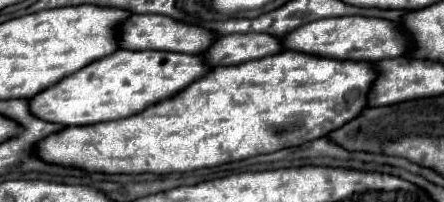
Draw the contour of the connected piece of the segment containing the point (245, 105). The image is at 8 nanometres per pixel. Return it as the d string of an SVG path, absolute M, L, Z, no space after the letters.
M289 50L259 58L255 62L245 62L245 64L225 66L225 68L219 66L219 68L213 68L207 76L203 76L203 80L195 80L195 84L191 84L191 88L187 88L187 92L179 92L179 96L175 96L175 100L162 100L157 104L151 104L143 112L129 116L127 120L93 124L87 128L71 126L71 128L63 128L63 132L55 132L55 136L47 136L47 140L43 140L43 144L39 144L39 160L47 162L47 164L79 168L85 172L103 172L103 174L145 174L145 172L149 172L149 174L161 176L161 174L171 174L171 172L191 172L191 170L199 170L199 168L213 168L219 164L245 160L245 158L251 158L257 154L269 154L269 152L277 152L283 148L301 146L315 138L327 136L331 130L341 128L347 120L353 120L363 108L367 108L367 92L369 92L373 80L375 80L375 70L371 70L369 62L341 62L341 60L319 58L319 56L311 56L311 54L303 54L303 52L289 52Z

